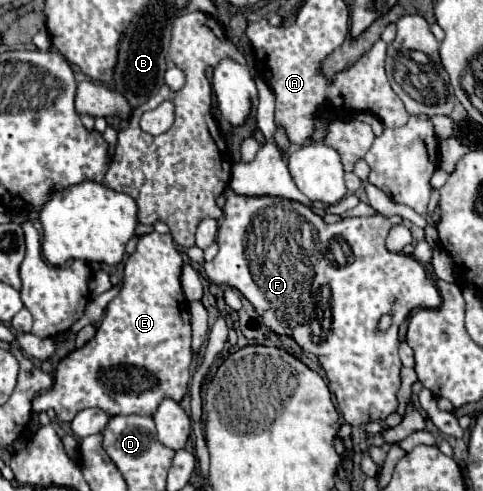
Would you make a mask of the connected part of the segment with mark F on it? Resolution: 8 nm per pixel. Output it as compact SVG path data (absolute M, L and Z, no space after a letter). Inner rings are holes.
M226 187L224 193L224 217L216 237L220 249L210 263L204 263L210 281L238 289L274 333L294 337L302 349L312 351L320 359L338 407L350 425L362 425L368 419L384 421L398 407L396 391L400 387L402 367L398 357L398 327L412 309L434 309L442 303L422 263L412 255L386 249L386 235L394 223L402 223L402 217L374 213L370 217L346 217L326 225L320 215L298 201L270 195L236 195L232 187ZM384 313L392 313L394 319L388 331L378 331L378 321Z

